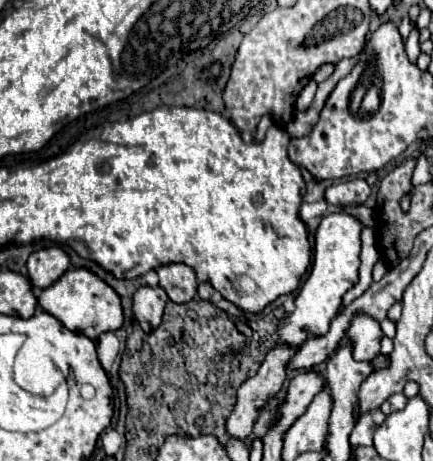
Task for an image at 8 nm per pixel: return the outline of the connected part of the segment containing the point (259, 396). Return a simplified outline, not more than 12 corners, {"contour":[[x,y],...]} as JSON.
{"contour":[[275,346],[259,372],[239,386],[229,436],[247,440],[257,406],[287,378],[293,350]]}

